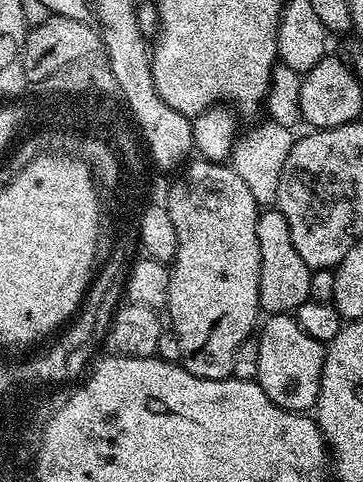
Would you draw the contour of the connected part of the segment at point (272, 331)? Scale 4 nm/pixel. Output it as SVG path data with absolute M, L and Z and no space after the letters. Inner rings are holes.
M273 314L266 321L257 334L260 352L257 361L259 387L265 396L269 396L269 400L273 400L273 404L281 408L292 412L310 411L319 395L324 343L313 340L313 336L302 331L301 324L297 324L291 314Z

